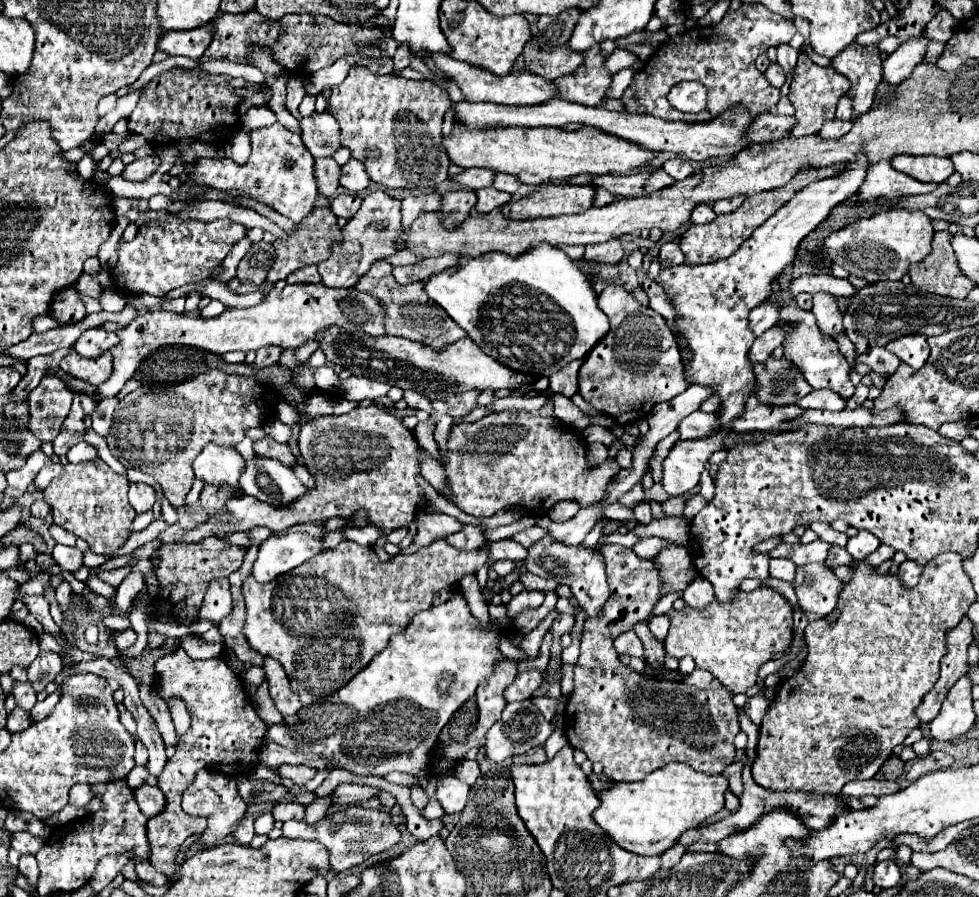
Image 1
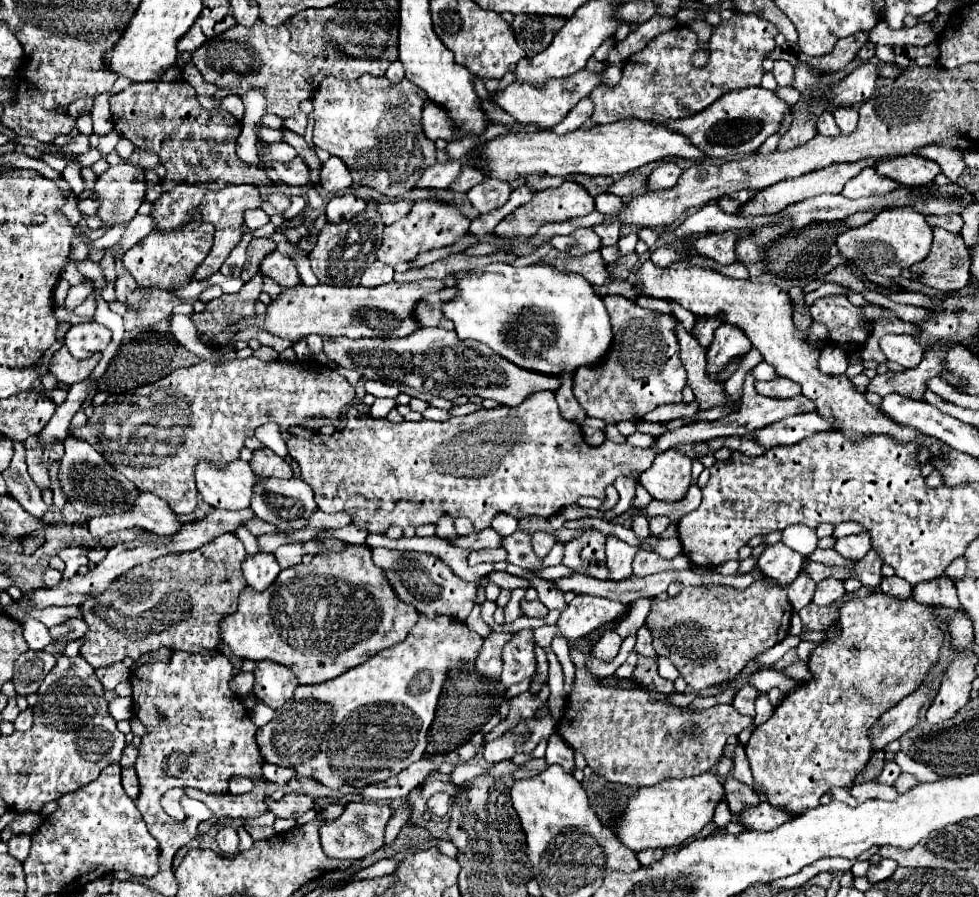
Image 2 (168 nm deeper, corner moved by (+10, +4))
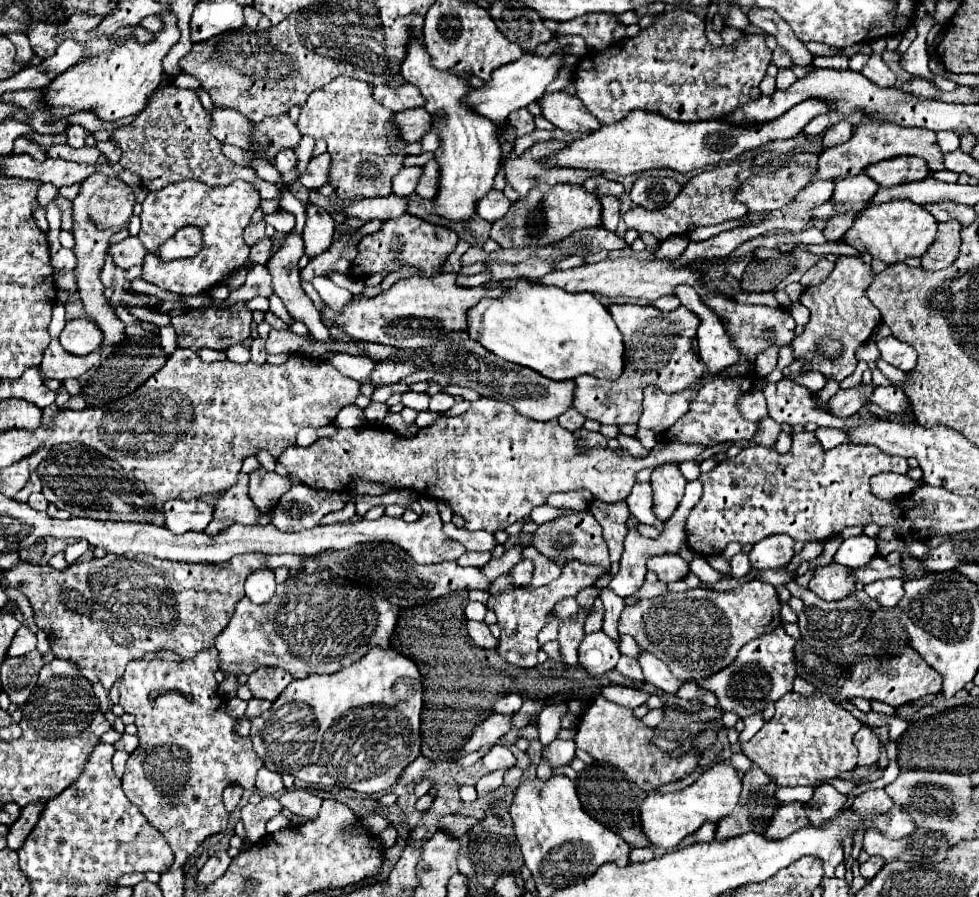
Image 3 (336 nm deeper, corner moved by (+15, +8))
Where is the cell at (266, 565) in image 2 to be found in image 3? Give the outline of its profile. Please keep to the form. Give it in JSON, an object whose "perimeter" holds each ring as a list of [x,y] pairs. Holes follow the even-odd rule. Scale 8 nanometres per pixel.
{"perimeter":[[[257,569],[251,571],[247,581],[245,581],[245,595],[257,603],[263,605],[265,601],[269,601],[275,593],[275,575],[271,569]]]}

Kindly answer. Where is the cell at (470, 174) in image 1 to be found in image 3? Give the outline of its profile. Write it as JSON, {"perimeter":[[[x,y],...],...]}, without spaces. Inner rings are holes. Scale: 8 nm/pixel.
{"perimeter":[[[403,167],[403,169],[397,173],[397,177],[393,177],[393,181],[391,181],[393,193],[399,195],[399,197],[411,195],[411,193],[415,191],[415,185],[417,185],[419,175],[421,175],[419,169],[421,169],[421,167]]]}

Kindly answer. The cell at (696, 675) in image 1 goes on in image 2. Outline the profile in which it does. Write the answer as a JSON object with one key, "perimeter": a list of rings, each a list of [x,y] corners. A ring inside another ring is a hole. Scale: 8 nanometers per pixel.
{"perimeter":[[[638,655],[638,665],[634,669],[634,679],[648,689],[658,689],[662,693],[672,693],[674,683],[668,679],[662,679],[658,675],[658,659],[656,657],[642,657]]]}

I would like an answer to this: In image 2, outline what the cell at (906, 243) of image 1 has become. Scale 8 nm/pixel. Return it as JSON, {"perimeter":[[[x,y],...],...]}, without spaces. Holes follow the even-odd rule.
{"perimeter":[[[914,207],[888,209],[878,213],[870,223],[862,227],[852,227],[844,233],[838,233],[836,245],[840,255],[846,261],[854,261],[854,265],[866,275],[876,273],[888,279],[896,279],[900,277],[902,269],[912,267],[928,255],[932,245],[932,227],[926,223],[924,215],[918,213]]]}

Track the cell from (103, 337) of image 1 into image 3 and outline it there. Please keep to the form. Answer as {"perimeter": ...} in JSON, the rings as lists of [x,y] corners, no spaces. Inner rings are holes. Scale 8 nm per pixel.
{"perimeter":[[[71,319],[61,331],[59,341],[67,353],[89,355],[91,351],[101,347],[103,333],[91,319]]]}

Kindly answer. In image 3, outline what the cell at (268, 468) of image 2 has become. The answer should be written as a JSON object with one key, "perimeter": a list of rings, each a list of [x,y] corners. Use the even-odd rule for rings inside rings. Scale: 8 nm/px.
{"perimeter":[[[263,469],[251,473],[249,479],[251,479],[249,495],[263,515],[269,515],[273,511],[273,507],[277,505],[277,501],[281,499],[281,495],[285,495],[291,489],[289,479],[285,479],[277,473],[267,473]]]}

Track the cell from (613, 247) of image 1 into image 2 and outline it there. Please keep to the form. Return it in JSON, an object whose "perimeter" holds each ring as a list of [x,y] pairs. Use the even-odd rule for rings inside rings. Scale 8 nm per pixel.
{"perimeter":[[[608,223],[608,225],[596,225],[594,233],[598,233],[602,247],[616,245],[620,239],[620,223]]]}

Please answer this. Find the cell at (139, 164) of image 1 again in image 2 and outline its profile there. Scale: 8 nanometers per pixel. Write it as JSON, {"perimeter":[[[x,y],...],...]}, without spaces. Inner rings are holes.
{"perimeter":[[[130,163],[114,165],[96,179],[94,191],[100,201],[98,217],[104,225],[130,221],[146,195],[144,169]]]}

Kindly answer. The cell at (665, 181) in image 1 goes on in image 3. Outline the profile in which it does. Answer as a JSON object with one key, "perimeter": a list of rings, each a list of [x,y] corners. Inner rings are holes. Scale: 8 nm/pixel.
{"perimeter":[[[597,175],[597,177],[587,179],[587,181],[583,183],[583,187],[585,187],[589,193],[597,195],[597,197],[603,197],[603,195],[615,195],[615,197],[621,197],[623,191],[625,191],[621,183],[609,181],[609,179],[605,179],[603,175]]]}

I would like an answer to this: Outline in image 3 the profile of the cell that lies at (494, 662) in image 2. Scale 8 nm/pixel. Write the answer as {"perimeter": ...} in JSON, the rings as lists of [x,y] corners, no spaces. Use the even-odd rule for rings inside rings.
{"perimeter":[[[467,621],[467,631],[469,631],[469,637],[483,649],[495,649],[497,647],[497,639],[491,635],[489,627],[485,623],[479,623],[479,621]]]}

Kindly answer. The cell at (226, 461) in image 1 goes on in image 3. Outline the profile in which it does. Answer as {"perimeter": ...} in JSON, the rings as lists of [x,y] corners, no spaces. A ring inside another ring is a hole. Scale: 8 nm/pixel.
{"perimeter":[[[245,473],[239,475],[237,485],[229,487],[223,497],[215,503],[215,519],[229,519],[241,525],[255,525],[259,523],[259,509],[253,505],[249,497],[249,477]]]}

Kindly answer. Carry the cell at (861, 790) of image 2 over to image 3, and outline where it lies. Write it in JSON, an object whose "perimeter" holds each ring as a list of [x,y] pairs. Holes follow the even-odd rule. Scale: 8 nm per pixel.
{"perimeter":[[[883,789],[865,791],[853,801],[853,809],[865,815],[881,815],[881,813],[887,813],[891,807],[893,807],[893,801],[887,797]]]}

